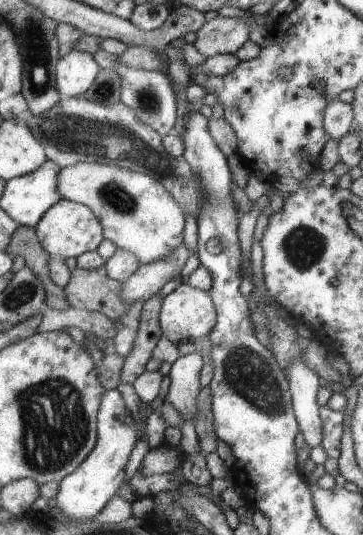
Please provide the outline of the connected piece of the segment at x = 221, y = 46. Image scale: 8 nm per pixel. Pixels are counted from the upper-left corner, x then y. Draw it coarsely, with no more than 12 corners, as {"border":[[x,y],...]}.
{"border":[[243,18],[195,27],[203,57],[234,54],[249,39]]}

